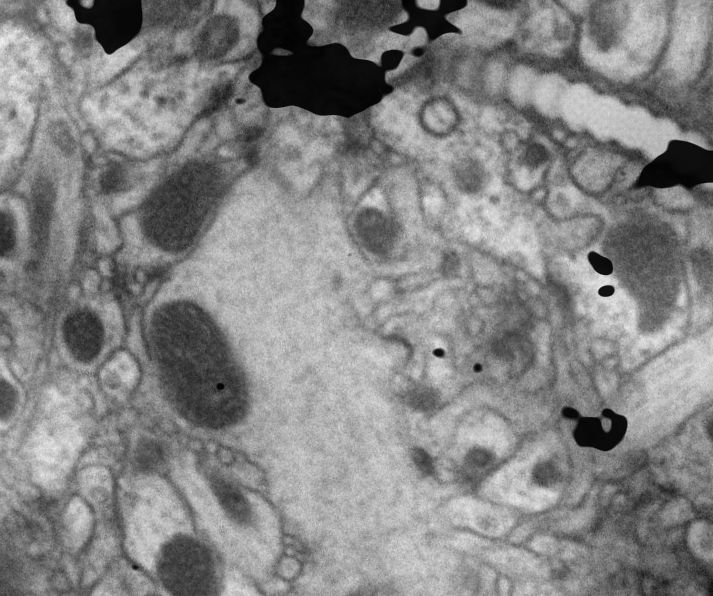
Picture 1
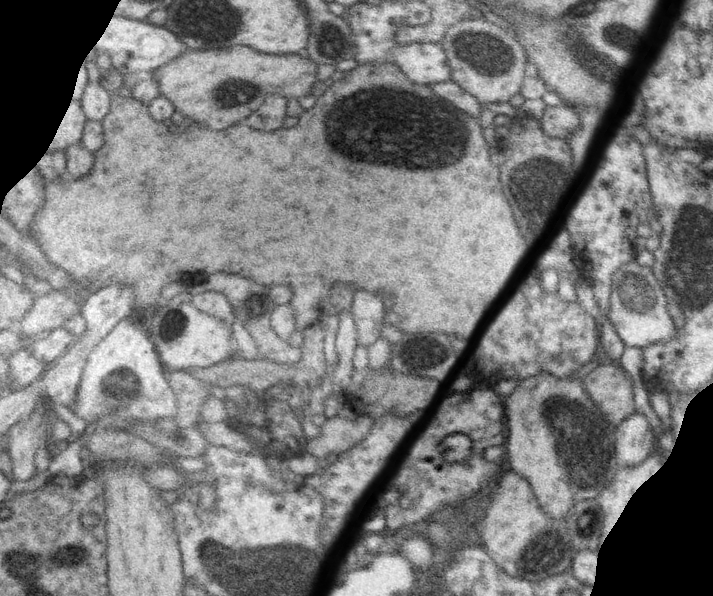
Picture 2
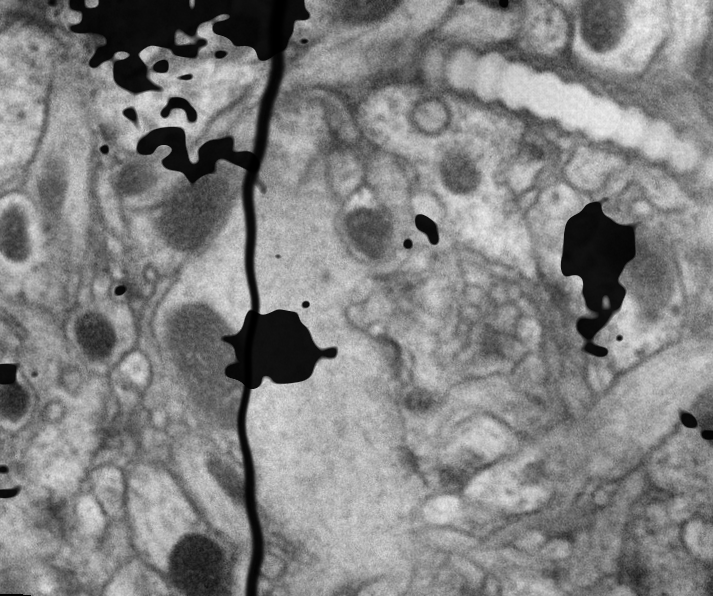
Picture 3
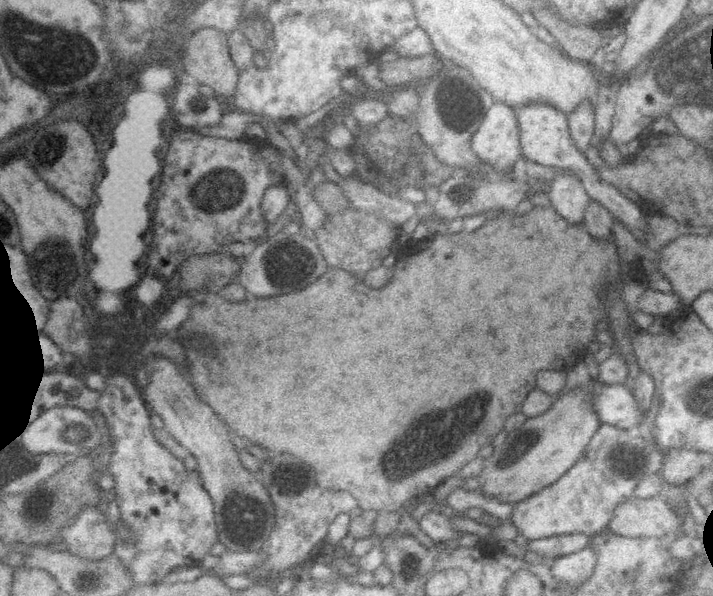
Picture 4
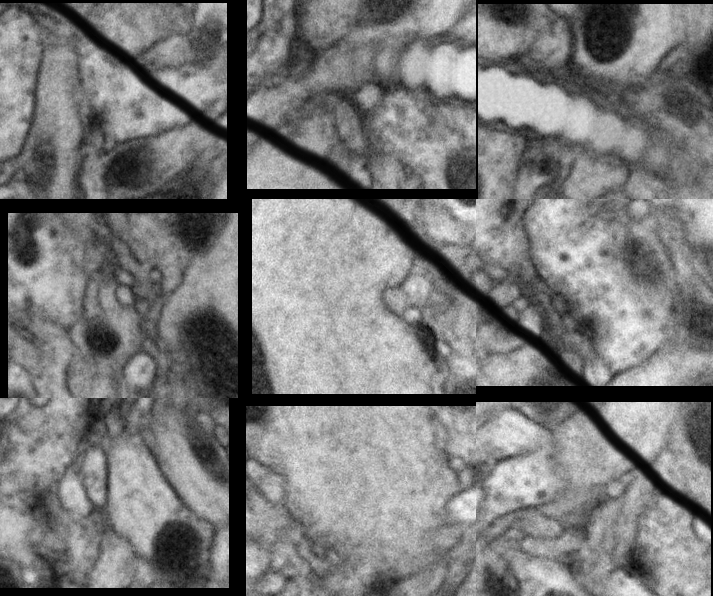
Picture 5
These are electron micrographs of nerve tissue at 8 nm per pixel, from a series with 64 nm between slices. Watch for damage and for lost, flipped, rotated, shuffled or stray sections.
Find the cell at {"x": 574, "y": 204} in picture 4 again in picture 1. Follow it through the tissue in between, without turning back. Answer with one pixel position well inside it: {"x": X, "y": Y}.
{"x": 468, "y": 511}

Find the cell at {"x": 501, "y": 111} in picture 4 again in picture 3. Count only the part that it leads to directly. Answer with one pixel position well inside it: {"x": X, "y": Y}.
{"x": 482, "y": 440}

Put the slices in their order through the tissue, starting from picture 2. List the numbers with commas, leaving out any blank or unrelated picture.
2, 1, 3, 5, 4

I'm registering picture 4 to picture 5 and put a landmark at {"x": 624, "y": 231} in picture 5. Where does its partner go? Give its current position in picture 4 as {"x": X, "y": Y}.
{"x": 278, "y": 25}

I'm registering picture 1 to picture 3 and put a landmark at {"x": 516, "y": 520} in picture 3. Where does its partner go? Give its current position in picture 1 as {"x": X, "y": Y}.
{"x": 526, "y": 521}

